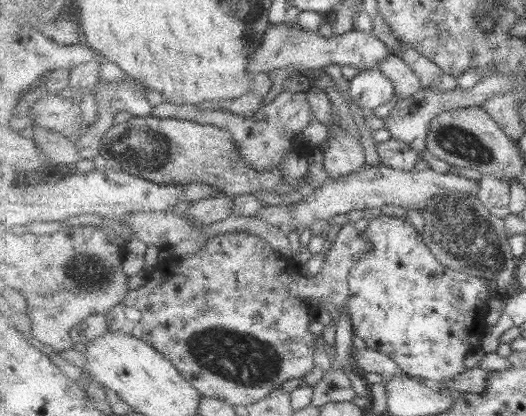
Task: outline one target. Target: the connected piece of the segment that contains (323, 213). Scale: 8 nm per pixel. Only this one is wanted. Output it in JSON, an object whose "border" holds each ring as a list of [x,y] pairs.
{"border":[[[366,162],[360,170],[333,179],[328,176],[324,185],[306,197],[303,201],[298,201],[291,206],[291,212],[295,216],[295,223],[282,230],[287,234],[290,230],[304,231],[313,225],[316,220],[329,220],[332,216],[348,214],[352,210],[366,210],[367,208],[379,208],[384,204],[401,206],[405,210],[414,207],[422,211],[425,202],[436,195],[445,195],[450,191],[462,191],[463,193],[474,194],[479,188],[479,180],[471,180],[456,173],[440,173],[436,170],[416,168],[411,171],[398,170],[380,163],[371,165]]]}

